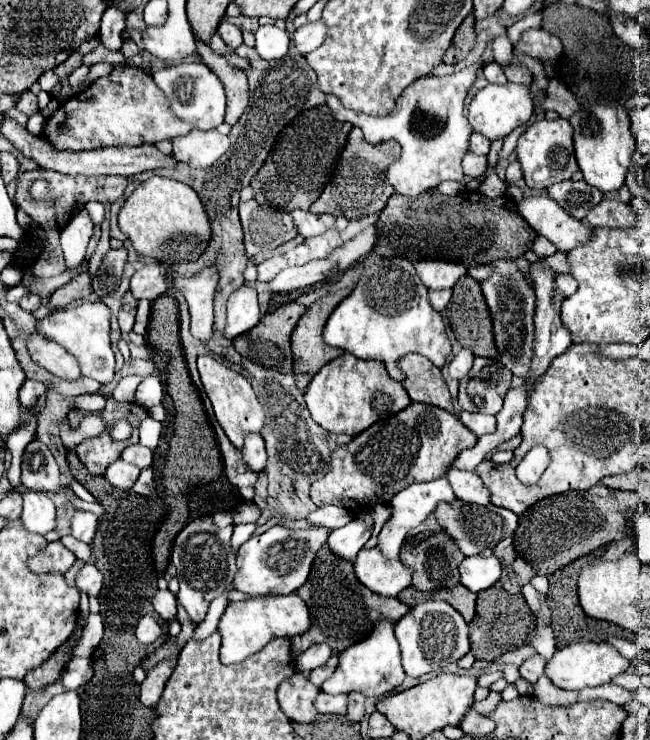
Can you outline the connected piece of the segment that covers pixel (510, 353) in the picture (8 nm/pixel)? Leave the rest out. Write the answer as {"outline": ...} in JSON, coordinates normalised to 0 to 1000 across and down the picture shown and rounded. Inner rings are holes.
{"outline":[[[766,350],[757,358],[757,372],[748,380],[738,380],[751,420],[757,426],[760,458],[766,472],[766,485],[788,501],[788,507],[812,512],[815,488],[822,482],[822,423],[825,423],[825,399],[818,385],[809,380],[806,369],[794,361],[794,353]]]}

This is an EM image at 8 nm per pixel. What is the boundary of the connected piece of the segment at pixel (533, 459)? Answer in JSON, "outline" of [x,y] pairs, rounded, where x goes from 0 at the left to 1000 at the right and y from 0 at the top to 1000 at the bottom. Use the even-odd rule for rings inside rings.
{"outline":[[[818,604],[809,618],[803,618],[800,628],[794,631],[794,645],[806,653],[806,655],[818,655],[831,647],[834,636],[843,631],[846,626],[846,615],[840,604]]]}

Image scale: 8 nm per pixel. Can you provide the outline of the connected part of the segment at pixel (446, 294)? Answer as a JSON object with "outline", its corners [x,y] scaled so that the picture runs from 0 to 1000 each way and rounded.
{"outline":[[[658,391],[662,396],[662,409],[665,409],[665,415],[671,418],[671,420],[683,420],[686,418],[686,412],[689,412],[689,407],[692,407],[692,401],[695,401],[695,391]]]}

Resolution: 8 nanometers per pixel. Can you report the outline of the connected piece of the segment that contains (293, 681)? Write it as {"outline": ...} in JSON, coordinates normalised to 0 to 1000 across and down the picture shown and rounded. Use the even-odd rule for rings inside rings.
{"outline":[[[462,907],[446,912],[428,928],[428,950],[440,969],[458,977],[480,977],[486,969],[483,942],[492,936],[486,926],[480,926]]]}

